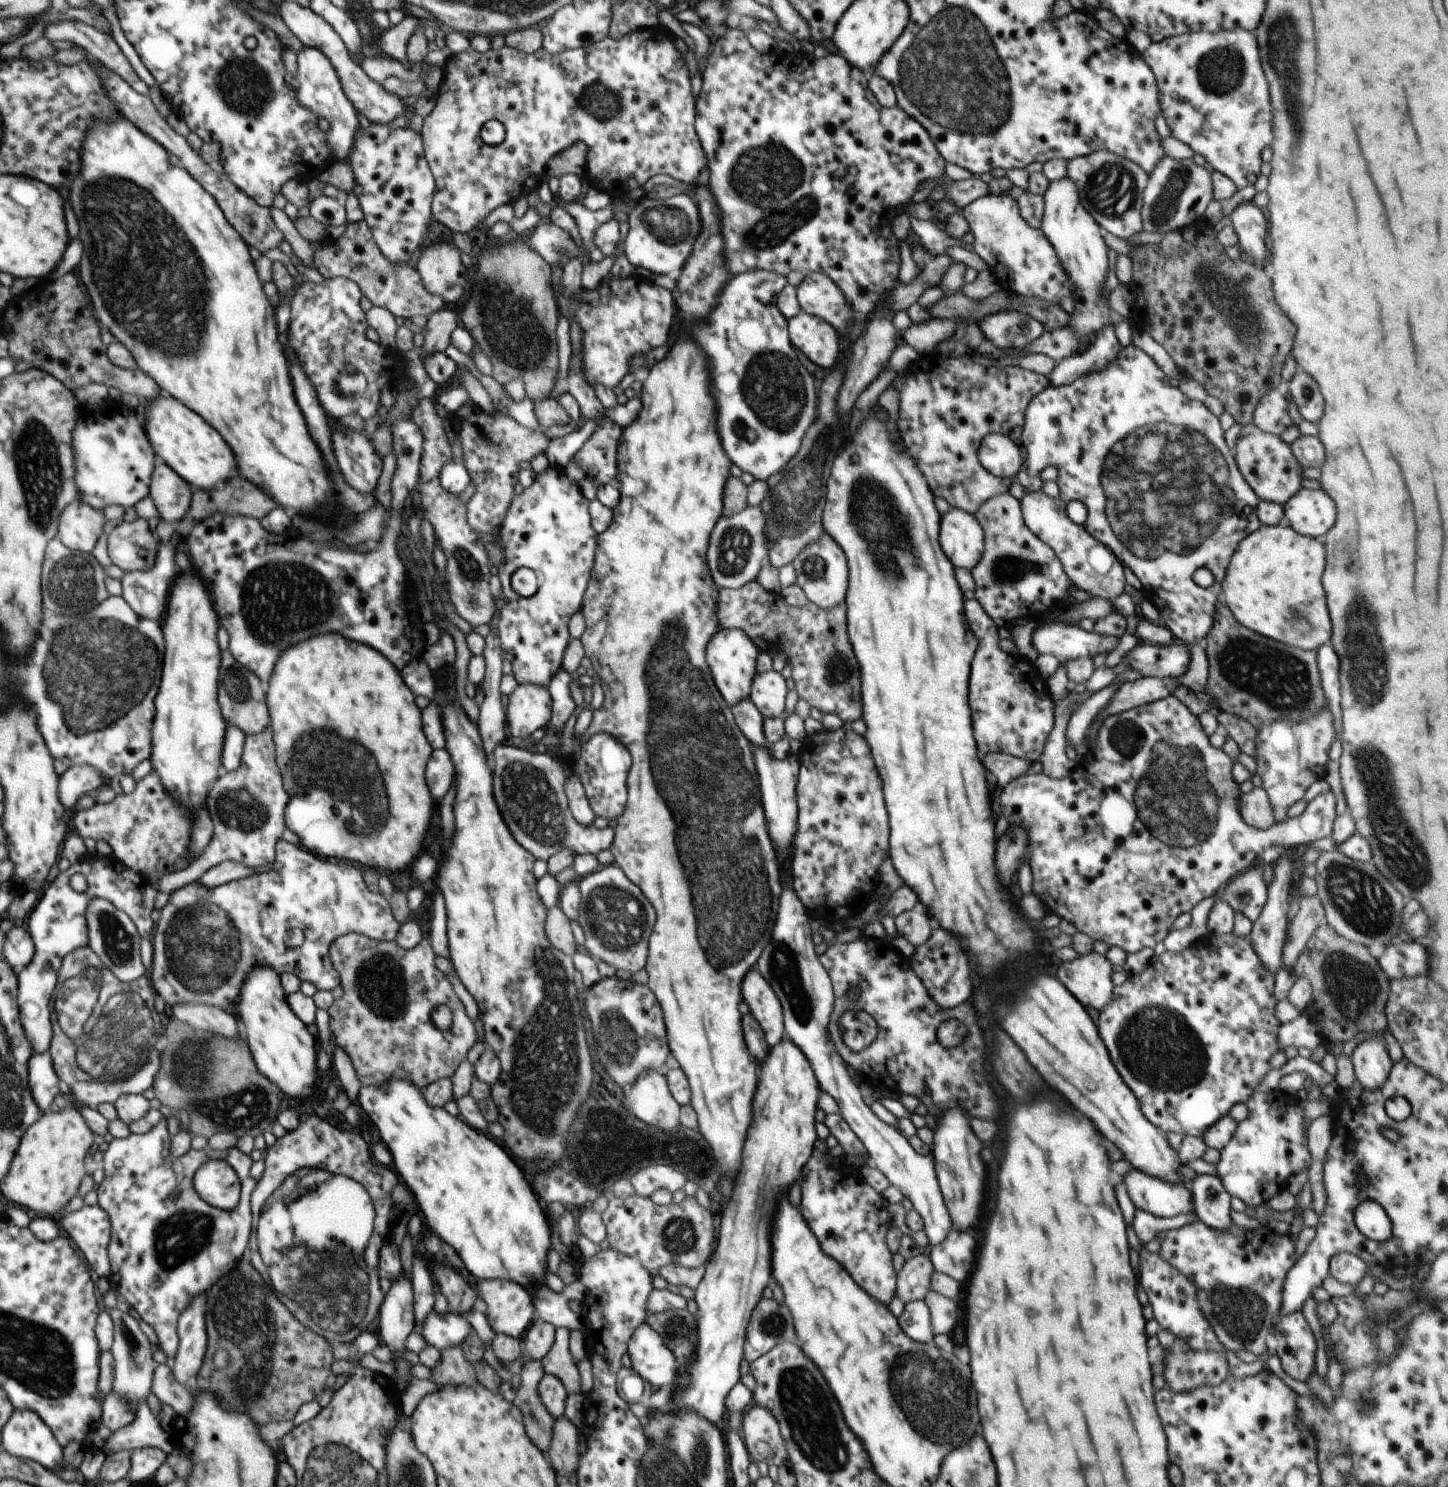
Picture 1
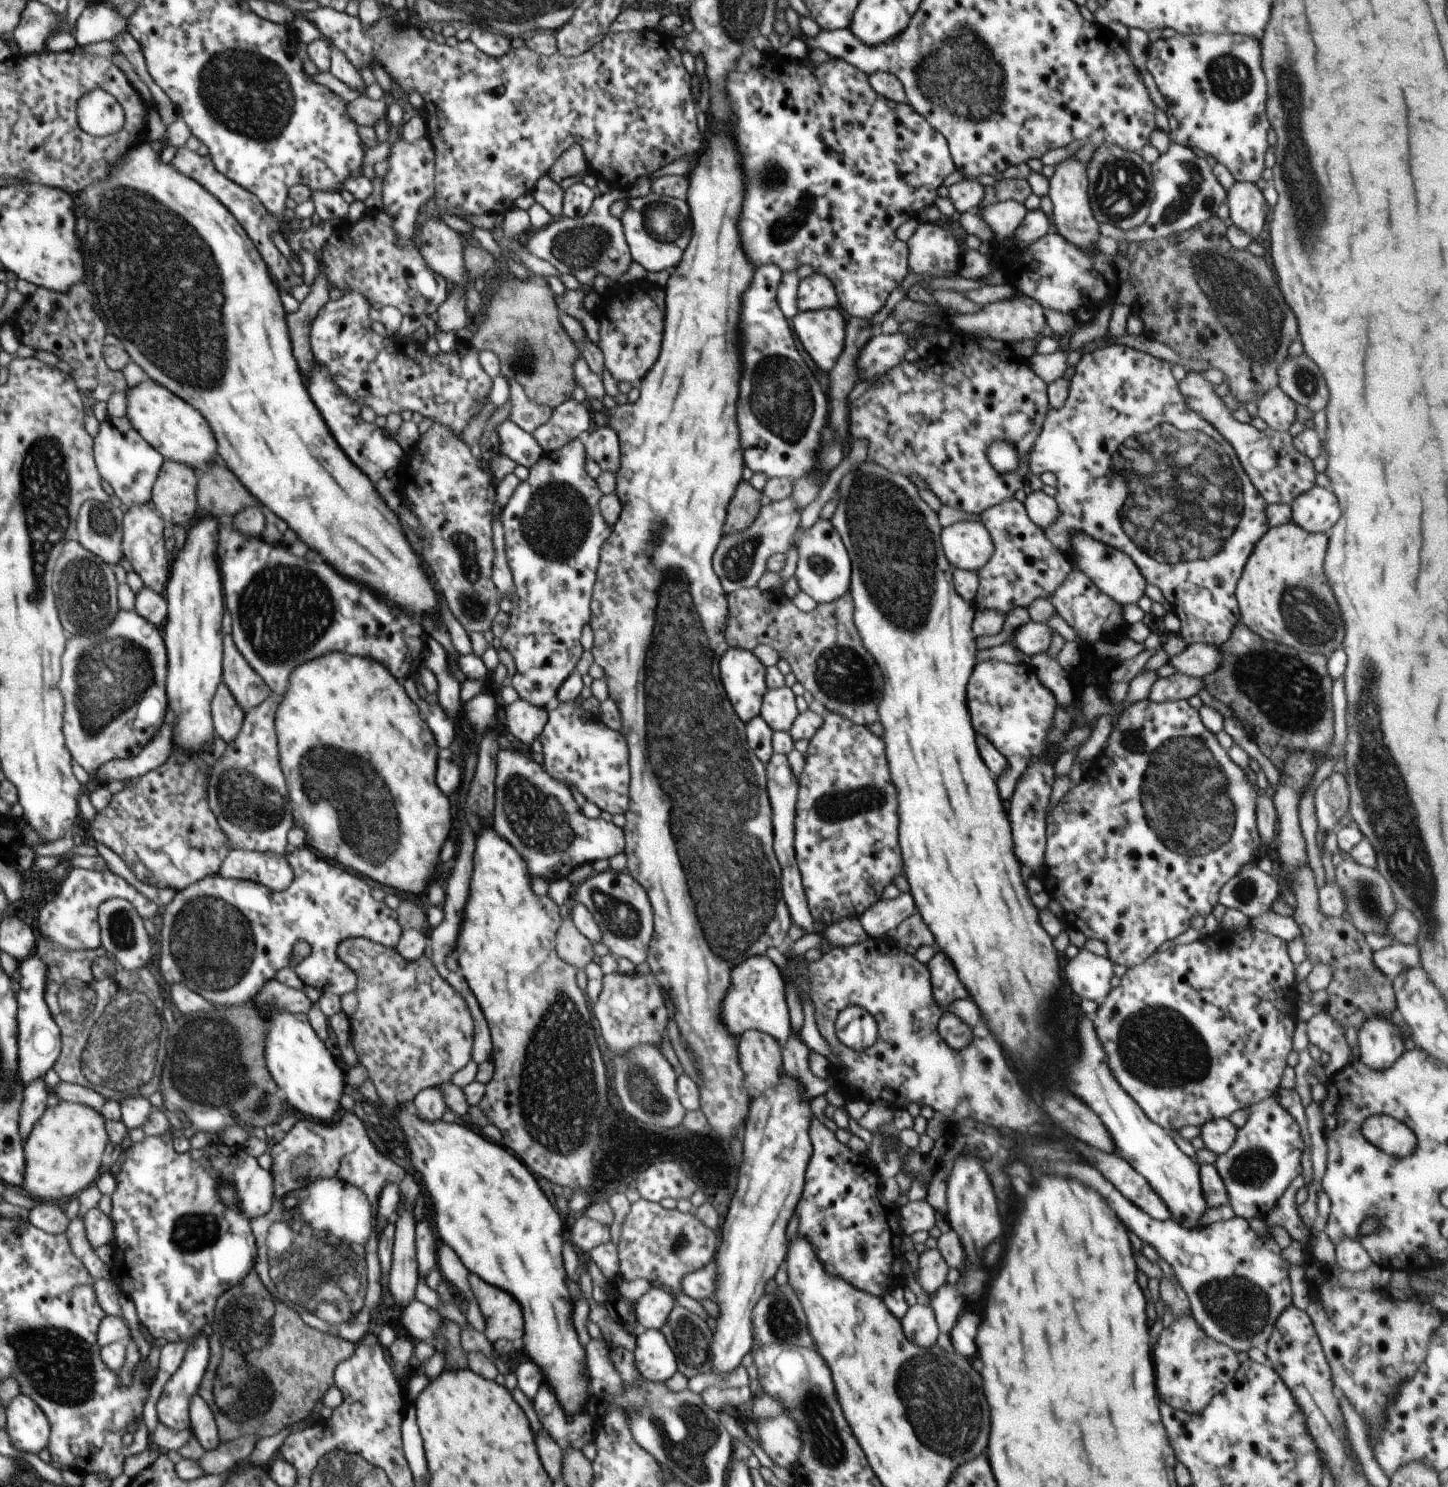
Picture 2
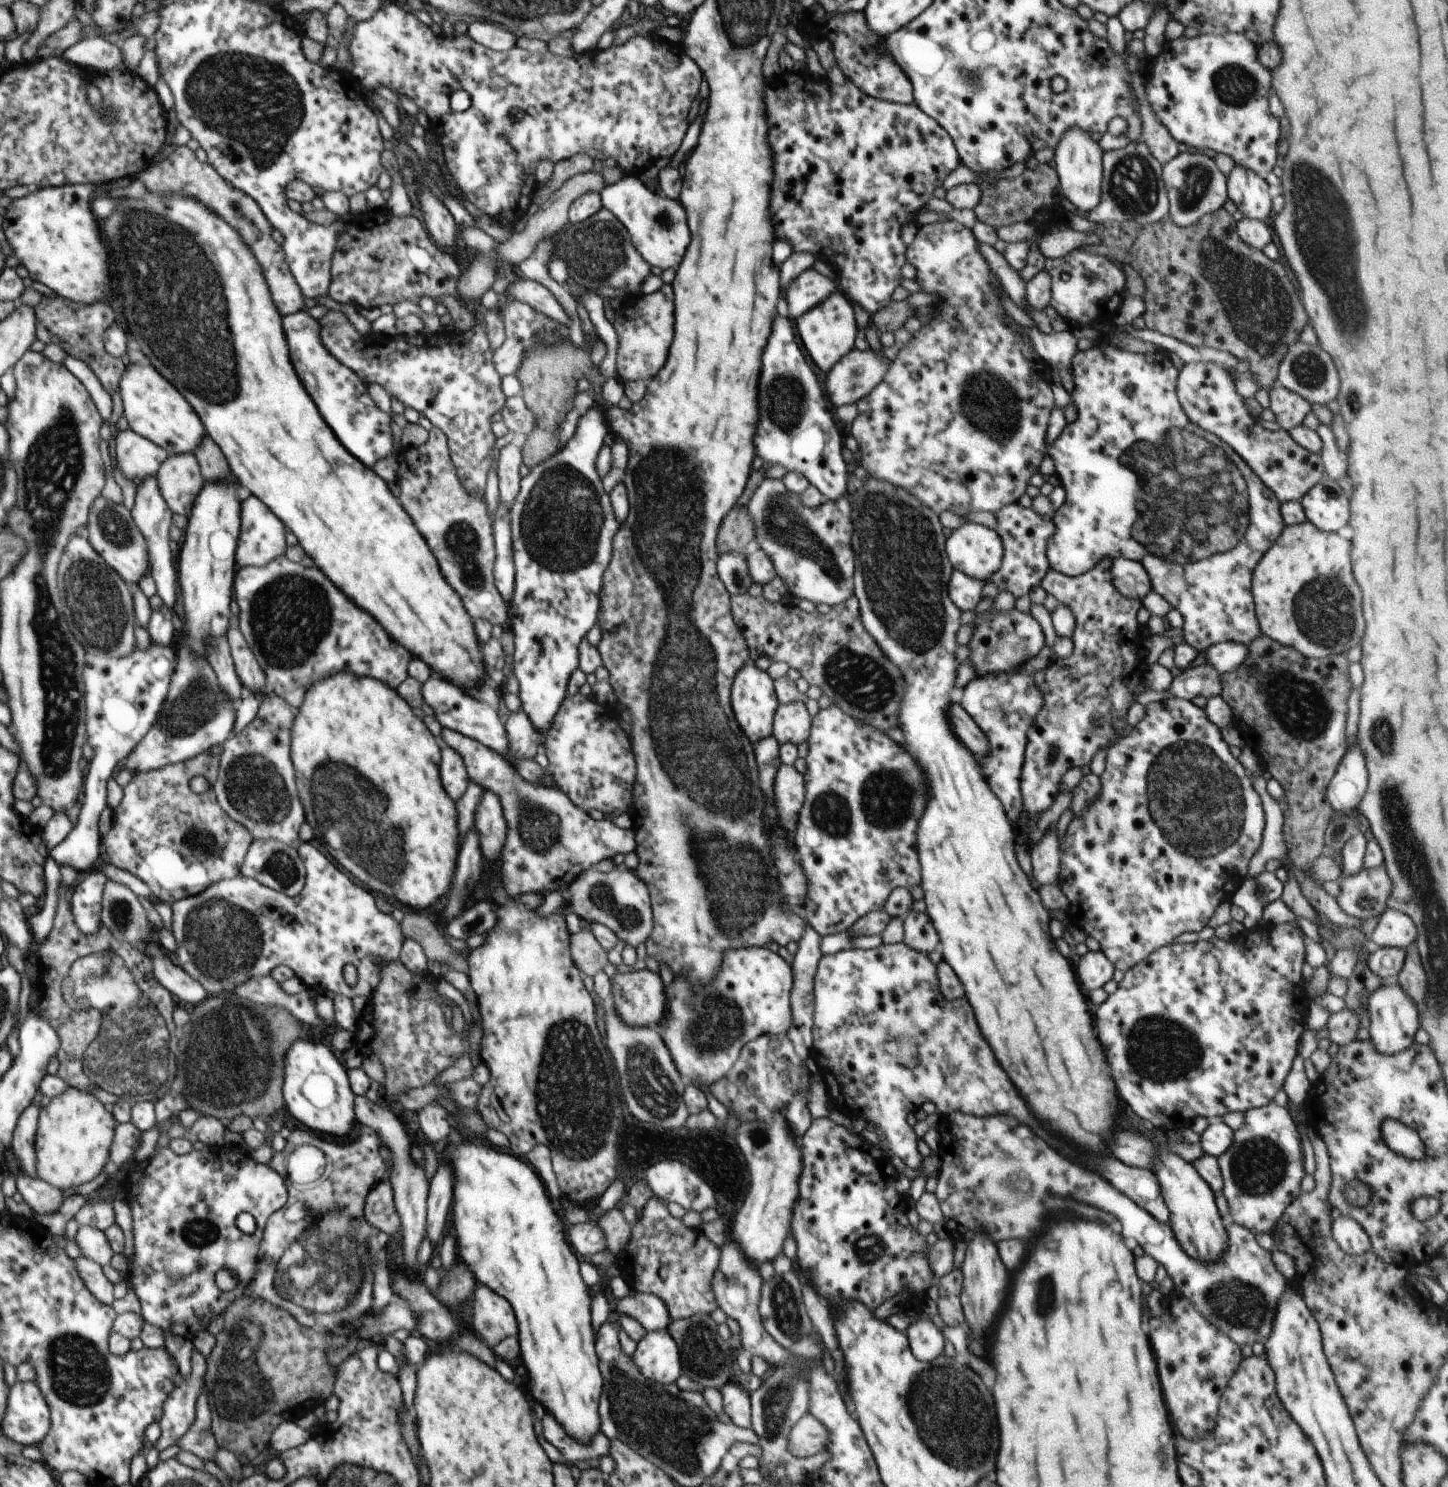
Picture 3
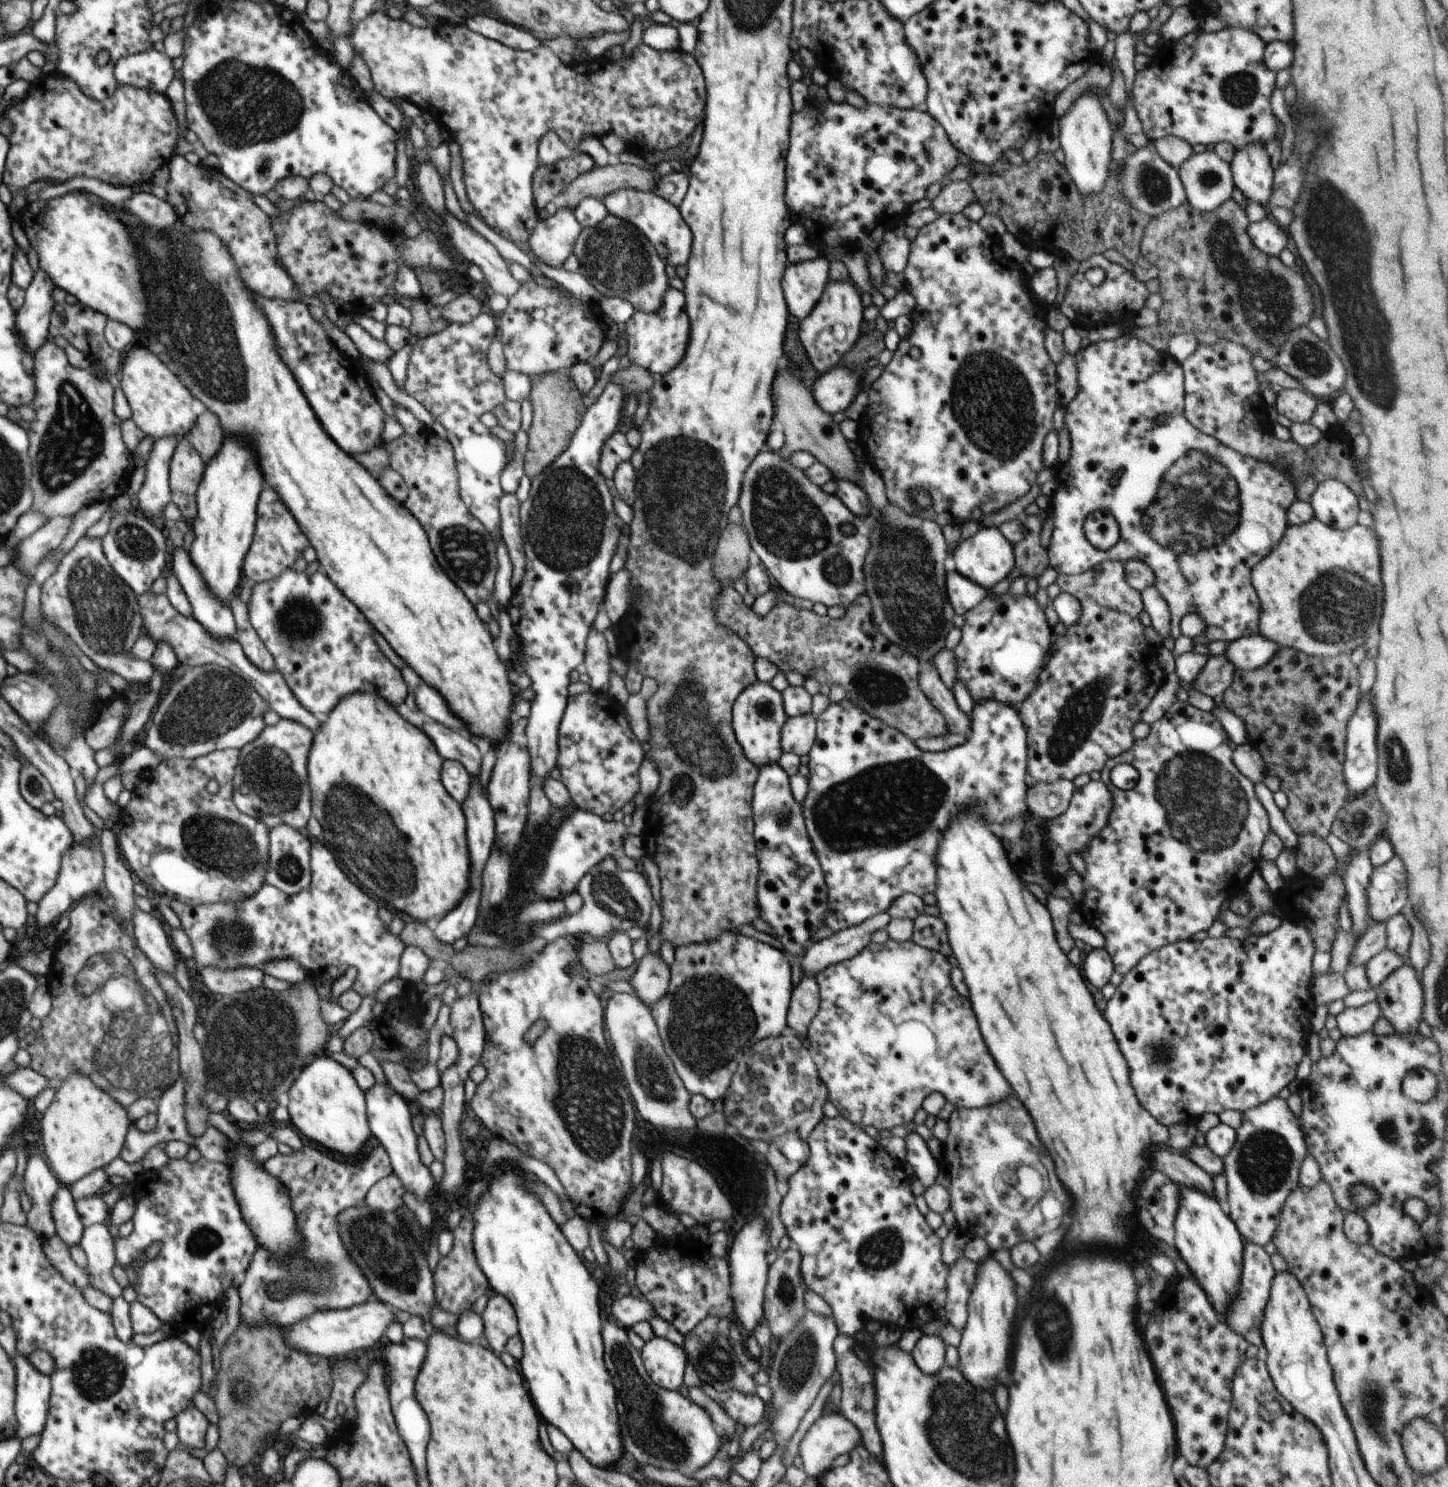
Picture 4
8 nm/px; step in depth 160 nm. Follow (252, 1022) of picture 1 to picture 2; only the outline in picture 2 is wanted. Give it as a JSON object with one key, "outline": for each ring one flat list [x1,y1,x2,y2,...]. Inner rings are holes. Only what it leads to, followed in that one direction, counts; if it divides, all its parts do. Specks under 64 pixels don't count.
{"outline":[[266,1010,270,1014,269,1018,266,1016,269,1022,265,1042,266,1066,276,1084,284,1090,285,1104,306,1116,312,1116,314,1120,328,1122,342,1107,342,1095,348,1090,346,1073,312,1029,306,1013]]}

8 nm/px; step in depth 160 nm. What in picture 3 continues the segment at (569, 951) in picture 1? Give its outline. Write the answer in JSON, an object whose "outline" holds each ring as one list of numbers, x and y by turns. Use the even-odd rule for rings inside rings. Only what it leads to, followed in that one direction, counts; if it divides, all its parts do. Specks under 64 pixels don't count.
{"outline":[[585,926,582,931,571,935,571,957,583,976,589,977,603,971,609,962,607,950]]}

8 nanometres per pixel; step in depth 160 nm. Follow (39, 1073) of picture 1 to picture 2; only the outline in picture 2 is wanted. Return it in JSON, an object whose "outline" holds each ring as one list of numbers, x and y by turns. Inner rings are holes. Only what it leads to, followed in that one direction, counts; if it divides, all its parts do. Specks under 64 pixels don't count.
{"outline":[[44,1079,27,1086,22,1108,19,1110,19,1135,24,1143,32,1132,35,1122,38,1122,48,1108,46,1100,48,1100,50,1092,51,1089,47,1087]]}

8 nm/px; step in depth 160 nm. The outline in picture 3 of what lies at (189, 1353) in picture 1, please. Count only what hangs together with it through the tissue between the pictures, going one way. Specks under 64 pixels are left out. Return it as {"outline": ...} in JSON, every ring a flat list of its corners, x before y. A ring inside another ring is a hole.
{"outline":[[196,1349,193,1350,192,1374,188,1380,179,1378,174,1390,165,1402,164,1414,160,1419,161,1436,154,1446,162,1451,176,1444,196,1422,196,1406,201,1386,205,1382,206,1357]]}

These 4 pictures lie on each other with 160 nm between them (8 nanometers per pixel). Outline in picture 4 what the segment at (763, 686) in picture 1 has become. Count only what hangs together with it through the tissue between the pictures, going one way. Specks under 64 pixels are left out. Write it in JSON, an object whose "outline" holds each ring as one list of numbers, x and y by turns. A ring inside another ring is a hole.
{"outline":[[813,714,787,717,781,728,781,749,799,757,809,754,817,737,817,717]]}

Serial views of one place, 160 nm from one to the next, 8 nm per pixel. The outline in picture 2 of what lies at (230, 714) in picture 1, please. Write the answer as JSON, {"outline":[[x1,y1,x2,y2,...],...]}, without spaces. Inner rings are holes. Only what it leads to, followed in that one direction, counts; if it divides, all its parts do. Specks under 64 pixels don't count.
{"outline":[[231,634,224,635,224,646,224,683,247,713,268,697,270,688,242,656]]}

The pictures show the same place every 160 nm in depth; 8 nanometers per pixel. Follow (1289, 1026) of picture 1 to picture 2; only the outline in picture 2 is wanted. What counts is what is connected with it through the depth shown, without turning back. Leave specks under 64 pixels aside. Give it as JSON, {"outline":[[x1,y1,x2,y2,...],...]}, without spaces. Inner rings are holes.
{"outline":[[1326,1010,1314,1015,1307,1022,1309,1042,1330,1055,1329,1062,1324,1066,1328,1077,1342,1070,1342,1067,1351,1058,1352,1049,1344,1037,1344,1033,1345,1028,1341,1022,1328,1014]]}

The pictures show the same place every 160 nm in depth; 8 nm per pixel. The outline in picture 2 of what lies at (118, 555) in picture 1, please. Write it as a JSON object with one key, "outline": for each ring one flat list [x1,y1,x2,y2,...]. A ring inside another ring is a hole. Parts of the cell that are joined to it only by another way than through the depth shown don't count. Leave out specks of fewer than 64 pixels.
{"outline":[[144,503,129,507,123,522,123,550,125,565,138,573,146,588,165,594,165,588,171,575,171,564,166,557,164,547,164,527,166,522,155,511,153,504]]}

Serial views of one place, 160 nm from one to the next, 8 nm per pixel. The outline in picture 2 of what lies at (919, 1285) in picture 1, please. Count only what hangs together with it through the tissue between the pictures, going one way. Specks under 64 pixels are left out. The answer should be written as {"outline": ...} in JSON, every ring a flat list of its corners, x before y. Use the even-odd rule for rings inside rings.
{"outline":[[937,1248,922,1249,919,1256,919,1272,918,1283,926,1293,933,1295,944,1283,946,1283,946,1276,948,1276,949,1266,940,1254]]}

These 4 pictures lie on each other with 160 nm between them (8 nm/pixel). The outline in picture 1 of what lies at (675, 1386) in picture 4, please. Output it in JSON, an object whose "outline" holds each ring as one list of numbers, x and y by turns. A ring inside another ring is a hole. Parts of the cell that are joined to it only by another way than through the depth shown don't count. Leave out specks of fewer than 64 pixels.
{"outline":[[645,1322,628,1340,627,1354,632,1360,631,1368,646,1380,651,1386,667,1387,676,1379,679,1372,674,1354,666,1347,663,1339]]}

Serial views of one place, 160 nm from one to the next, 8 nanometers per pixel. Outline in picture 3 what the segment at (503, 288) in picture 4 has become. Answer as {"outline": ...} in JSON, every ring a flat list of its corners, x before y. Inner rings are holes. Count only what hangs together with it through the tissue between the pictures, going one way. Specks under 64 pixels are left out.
{"outline":[[516,278,507,286,506,294,506,299,521,300,563,325,571,324,569,314,562,308,556,297,538,281]]}

